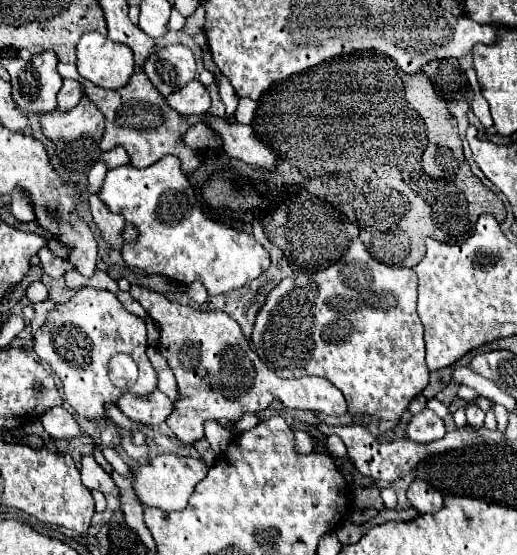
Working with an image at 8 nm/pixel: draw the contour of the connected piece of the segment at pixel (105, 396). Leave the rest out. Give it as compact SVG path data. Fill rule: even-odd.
M86 287L76 291L68 303L54 307L48 313L46 323L34 335L34 351L62 379L66 401L86 419L104 419L104 403L114 403L126 391L134 395L150 395L152 389L156 389L156 371L152 371L146 357L146 323L126 311L110 291ZM116 353L130 355L138 365L140 373L136 385L130 389L114 387L106 373L108 361Z

